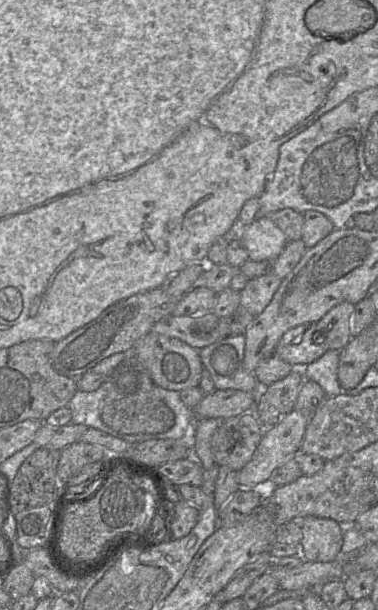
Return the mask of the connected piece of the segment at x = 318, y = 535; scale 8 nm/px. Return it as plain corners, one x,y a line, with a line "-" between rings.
315,516
300,520
302,539
300,555
307,561
330,562
341,556
343,526
338,522

